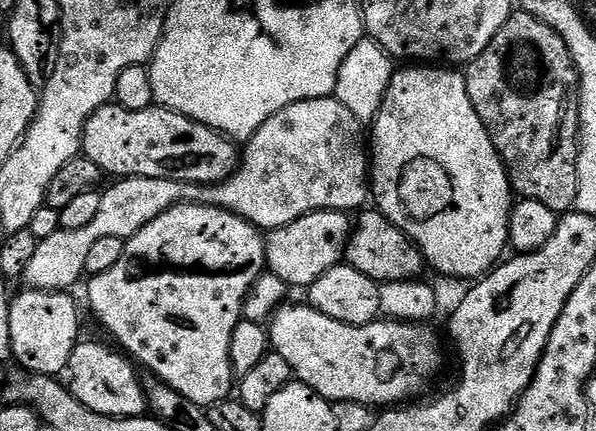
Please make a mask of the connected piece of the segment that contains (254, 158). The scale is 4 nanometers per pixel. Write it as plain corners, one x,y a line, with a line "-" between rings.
334,97
313,98
310,101
299,101
289,105
267,120
255,136
246,142
240,151
237,169
227,180
214,182
211,186
200,186
166,178
123,178
114,181
112,183
114,186
101,194
99,213
96,214
95,220
91,220
78,230
56,230
51,236
38,241
35,257
31,260
31,264
27,264
24,285
34,290
72,291
74,289
72,286
85,274
87,251
98,240
103,240
107,236
119,236
128,240
132,234
151,224
155,216
163,216
163,212
179,205
180,202
194,202
223,208
227,212
238,214
240,218
252,223
263,232
283,227
284,224
289,224
299,216
309,215
313,211
354,212
353,210
359,207
362,209
371,196
369,150
362,130
364,130
363,124

